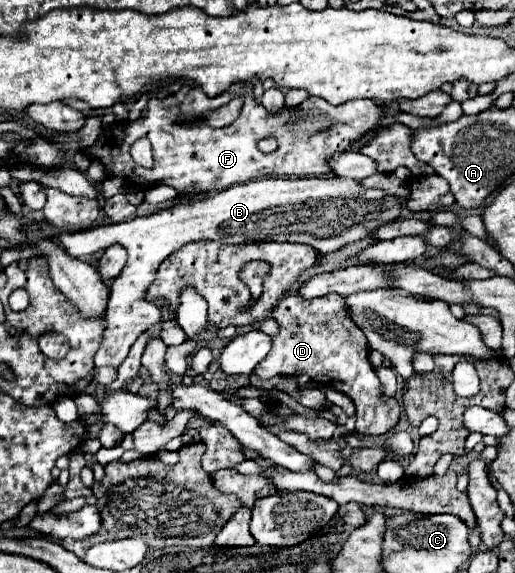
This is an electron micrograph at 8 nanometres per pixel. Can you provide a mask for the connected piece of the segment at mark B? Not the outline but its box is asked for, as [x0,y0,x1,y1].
[50,178,404,366]

